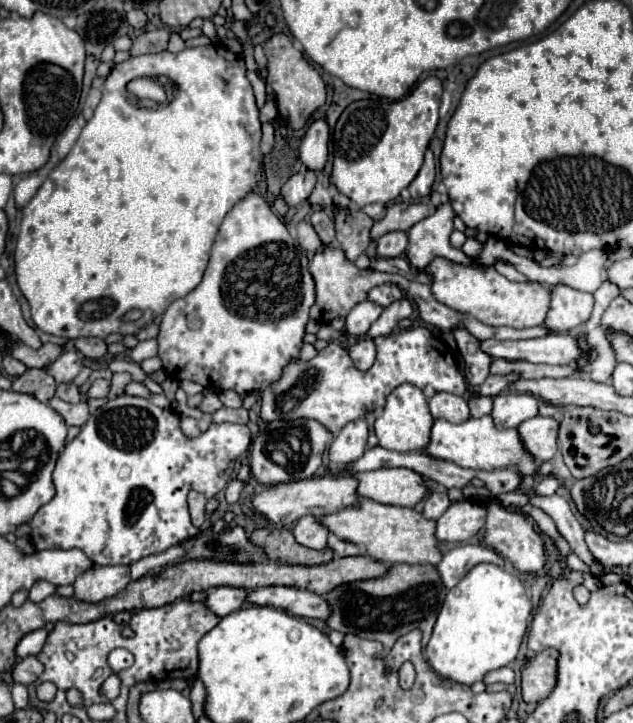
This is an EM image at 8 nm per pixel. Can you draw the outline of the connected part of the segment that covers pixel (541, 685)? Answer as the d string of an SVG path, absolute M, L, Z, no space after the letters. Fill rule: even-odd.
M544 649L536 653L522 669L522 699L526 703L540 703L546 699L554 685L556 685L556 661L558 661L558 651L556 649Z

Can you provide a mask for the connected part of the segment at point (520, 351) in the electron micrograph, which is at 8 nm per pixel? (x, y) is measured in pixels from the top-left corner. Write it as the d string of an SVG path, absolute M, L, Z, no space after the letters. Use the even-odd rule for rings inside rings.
M546 335L540 339L526 339L526 341L498 341L486 339L480 341L480 349L490 355L492 359L506 359L506 361L528 361L528 363L548 363L548 365L568 365L576 361L582 351L578 349L578 341L570 335Z

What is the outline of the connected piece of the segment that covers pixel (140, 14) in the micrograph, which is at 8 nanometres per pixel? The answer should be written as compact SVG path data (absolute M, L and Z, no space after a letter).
M130 9L128 11L128 23L134 27L134 29L142 29L146 25L146 15L142 9Z

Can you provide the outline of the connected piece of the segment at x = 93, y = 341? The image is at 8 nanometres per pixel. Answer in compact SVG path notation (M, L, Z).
M98 337L76 339L74 347L76 347L76 351L80 351L88 359L100 359L100 357L106 355L106 343L102 339L98 339Z

